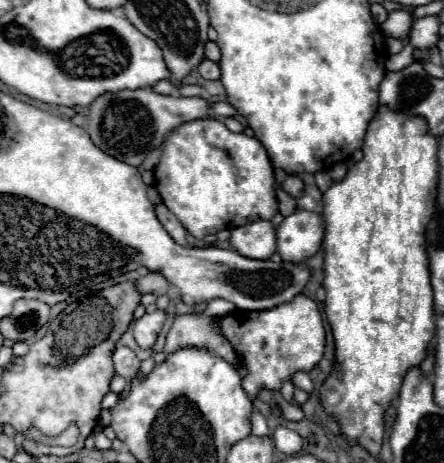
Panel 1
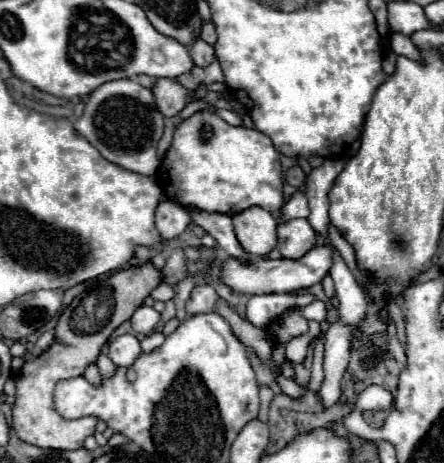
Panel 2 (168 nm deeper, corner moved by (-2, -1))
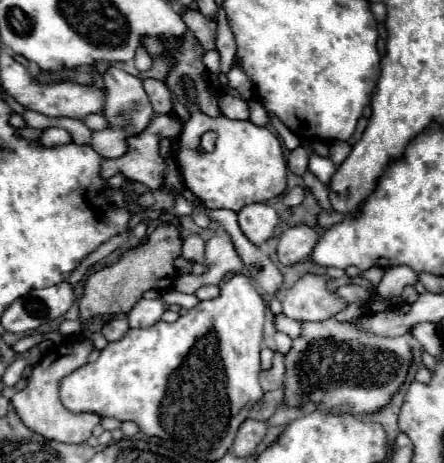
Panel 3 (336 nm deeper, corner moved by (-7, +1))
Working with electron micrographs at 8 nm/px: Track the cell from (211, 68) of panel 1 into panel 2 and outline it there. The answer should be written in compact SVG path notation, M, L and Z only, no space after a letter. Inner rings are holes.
M198 38L198 42L194 42L194 46L190 48L190 56L192 56L196 66L206 68L206 66L210 66L214 62L214 48Z

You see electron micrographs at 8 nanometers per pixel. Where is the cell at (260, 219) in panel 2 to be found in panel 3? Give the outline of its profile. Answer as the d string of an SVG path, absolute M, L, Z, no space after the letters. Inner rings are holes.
M257 202L249 204L239 212L239 226L255 246L261 246L269 238L273 238L275 228L279 226L279 216L273 210L273 206Z

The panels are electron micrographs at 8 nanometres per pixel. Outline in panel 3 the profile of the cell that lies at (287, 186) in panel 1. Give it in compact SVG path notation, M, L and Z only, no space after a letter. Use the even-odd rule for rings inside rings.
M297 146L295 150L289 152L287 158L287 166L291 172L295 174L303 174L307 170L307 160L309 160L309 152L305 150L305 146Z

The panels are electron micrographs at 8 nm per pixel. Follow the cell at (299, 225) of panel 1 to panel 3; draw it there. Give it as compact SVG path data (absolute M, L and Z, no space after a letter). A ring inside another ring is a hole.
M293 226L285 228L277 236L277 256L283 266L295 266L309 258L319 234L309 226Z

